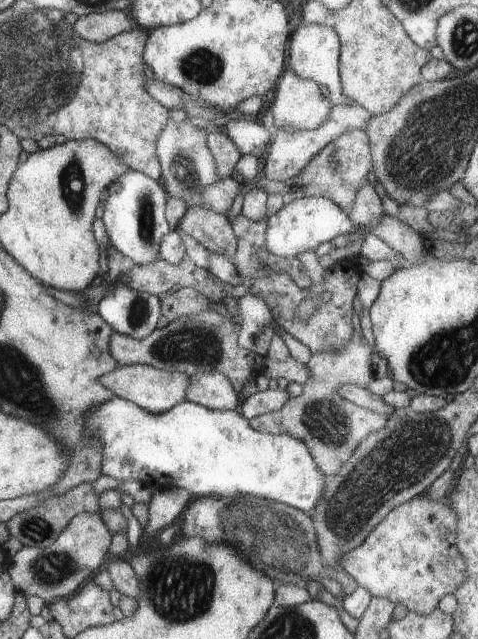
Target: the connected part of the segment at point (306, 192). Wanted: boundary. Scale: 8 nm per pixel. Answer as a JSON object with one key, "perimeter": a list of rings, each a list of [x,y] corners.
{"perimeter":[[[349,129],[341,133],[337,139],[333,139],[329,145],[325,145],[293,181],[287,183],[287,191],[293,191],[293,199],[301,197],[321,197],[331,203],[335,203],[341,211],[351,211],[355,193],[361,185],[373,181],[373,161],[371,161],[371,149],[367,133],[361,129]]]}

